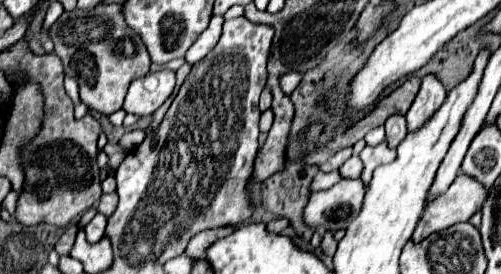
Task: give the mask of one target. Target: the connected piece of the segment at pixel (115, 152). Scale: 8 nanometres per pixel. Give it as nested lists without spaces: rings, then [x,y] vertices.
[[[107,143],[102,151],[108,155],[110,161],[109,166],[113,171],[118,168],[125,156],[128,154],[128,152],[125,152],[119,144],[112,145]]]

